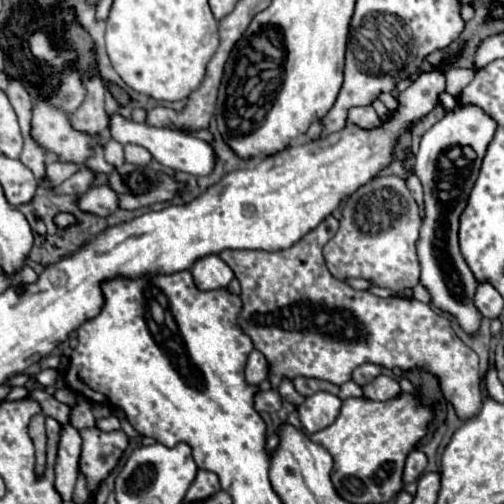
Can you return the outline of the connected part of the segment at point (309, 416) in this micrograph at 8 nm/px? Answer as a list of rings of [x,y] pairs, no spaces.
[[[315,392],[315,394],[307,396],[297,406],[301,426],[309,434],[327,428],[331,422],[335,422],[335,418],[339,414],[339,406],[341,406],[341,400],[329,392]]]

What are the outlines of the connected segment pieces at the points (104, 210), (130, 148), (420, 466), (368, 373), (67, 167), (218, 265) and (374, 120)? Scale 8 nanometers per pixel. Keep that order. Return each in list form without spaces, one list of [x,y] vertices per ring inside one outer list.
[[[91,186],[77,198],[77,206],[81,212],[107,218],[117,210],[117,194],[109,186]]]
[[[125,144],[123,152],[125,152],[125,160],[131,164],[137,164],[137,166],[147,166],[153,160],[149,150],[145,150],[143,146],[137,146],[137,144]]]
[[[413,450],[409,456],[407,456],[407,462],[405,462],[405,472],[403,472],[403,482],[415,482],[423,470],[427,466],[427,460],[425,460],[425,454],[421,454],[419,450]]]
[[[363,364],[353,372],[353,382],[359,386],[367,386],[367,382],[373,382],[381,374],[381,368],[375,364]]]
[[[49,160],[47,162],[47,182],[41,182],[41,186],[49,186],[49,184],[61,184],[63,180],[67,180],[69,176],[73,176],[77,170],[81,168],[81,164],[77,162],[61,162],[61,160]]]
[[[217,254],[197,260],[191,268],[191,274],[199,290],[225,288],[233,280],[233,270]]]
[[[365,106],[365,108],[351,108],[349,110],[349,122],[363,128],[363,130],[373,130],[375,126],[381,126],[381,118],[377,116],[377,112],[373,110],[373,106]]]

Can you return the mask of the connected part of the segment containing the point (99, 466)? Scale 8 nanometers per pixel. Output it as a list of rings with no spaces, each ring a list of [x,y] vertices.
[[[97,426],[81,430],[81,438],[83,438],[83,452],[79,466],[87,476],[89,488],[95,492],[99,482],[107,478],[111,470],[117,466],[129,440],[121,430],[101,432]]]

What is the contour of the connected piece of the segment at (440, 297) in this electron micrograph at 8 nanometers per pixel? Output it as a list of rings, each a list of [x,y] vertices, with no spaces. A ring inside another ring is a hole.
[[[457,106],[423,134],[415,160],[415,174],[423,184],[425,204],[425,218],[419,230],[419,242],[415,244],[421,264],[421,284],[431,294],[431,304],[447,312],[449,316],[455,316],[461,330],[469,336],[479,334],[483,316],[473,302],[477,280],[461,256],[457,232],[459,216],[467,206],[467,198],[481,170],[481,160],[489,142],[493,140],[495,126],[497,124],[493,122],[493,118],[489,118],[481,108]]]

